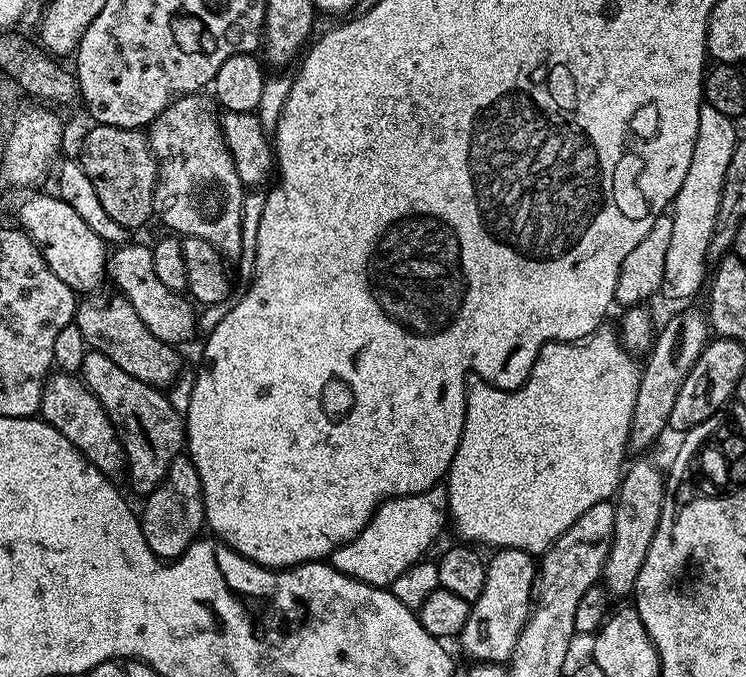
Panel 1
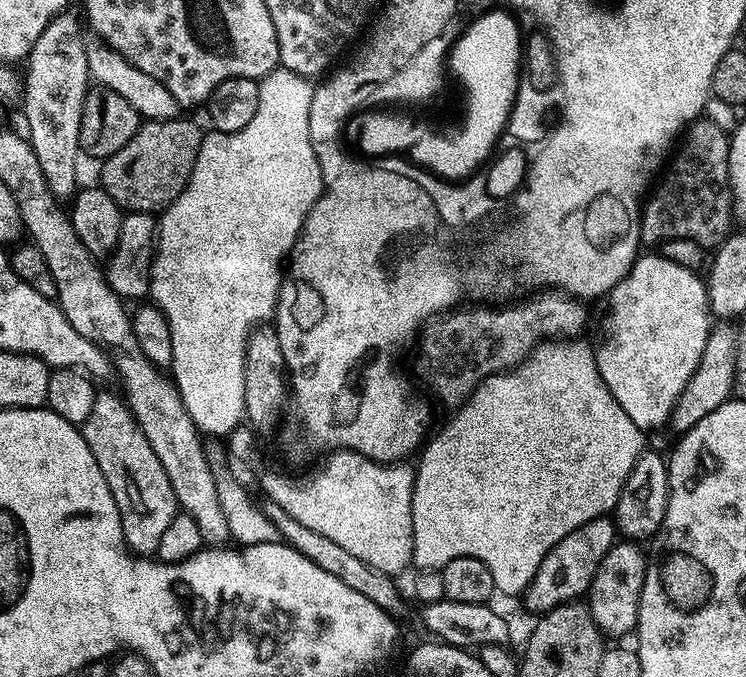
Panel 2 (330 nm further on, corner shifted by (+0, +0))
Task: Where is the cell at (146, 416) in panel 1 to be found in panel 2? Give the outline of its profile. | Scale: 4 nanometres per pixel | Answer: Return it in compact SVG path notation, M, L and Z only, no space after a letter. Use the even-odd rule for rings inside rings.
M104 390L97 391L94 398L94 410L90 410L90 418L86 418L82 431L98 462L98 470L102 470L110 486L110 494L118 506L118 514L124 531L124 543L133 553L141 552L144 555L141 557L151 557L155 553L166 526L170 526L170 522L178 514L176 495L170 486L170 478L166 478L166 470L162 470L162 462L158 462L158 454L154 454L146 434L132 415L132 410L127 403L121 399L119 401L112 393L104 392Z

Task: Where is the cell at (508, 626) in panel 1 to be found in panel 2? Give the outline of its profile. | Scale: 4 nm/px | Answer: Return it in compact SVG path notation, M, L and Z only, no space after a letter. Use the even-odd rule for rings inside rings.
M599 516L578 526L578 530L566 534L566 538L555 544L546 554L546 558L542 558L542 566L538 566L538 574L528 585L528 591L523 593L522 600L525 600L536 614L543 614L559 604L583 597L592 587L592 579L602 558L617 540L616 521L608 516Z

